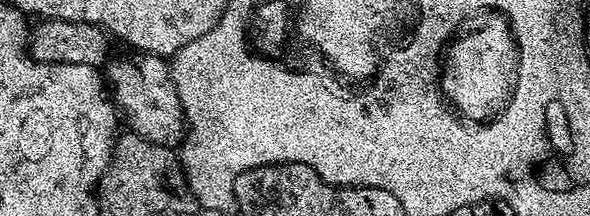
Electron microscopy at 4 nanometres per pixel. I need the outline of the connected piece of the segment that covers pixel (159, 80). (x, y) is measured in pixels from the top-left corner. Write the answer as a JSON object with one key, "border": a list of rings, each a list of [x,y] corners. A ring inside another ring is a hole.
{"border":[[[144,55],[139,59],[141,61],[113,60],[107,66],[106,85],[119,116],[123,124],[125,121],[127,128],[142,139],[169,147],[179,146],[186,136],[186,122],[176,84],[172,81],[169,62],[163,57],[151,55]]]}

